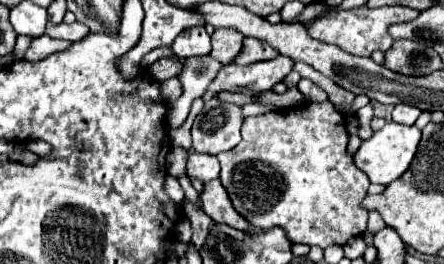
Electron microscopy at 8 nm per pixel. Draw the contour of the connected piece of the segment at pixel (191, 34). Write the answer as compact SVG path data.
M200 25L192 29L184 29L184 33L176 37L172 51L182 59L194 57L194 55L206 55L210 53L210 35Z

